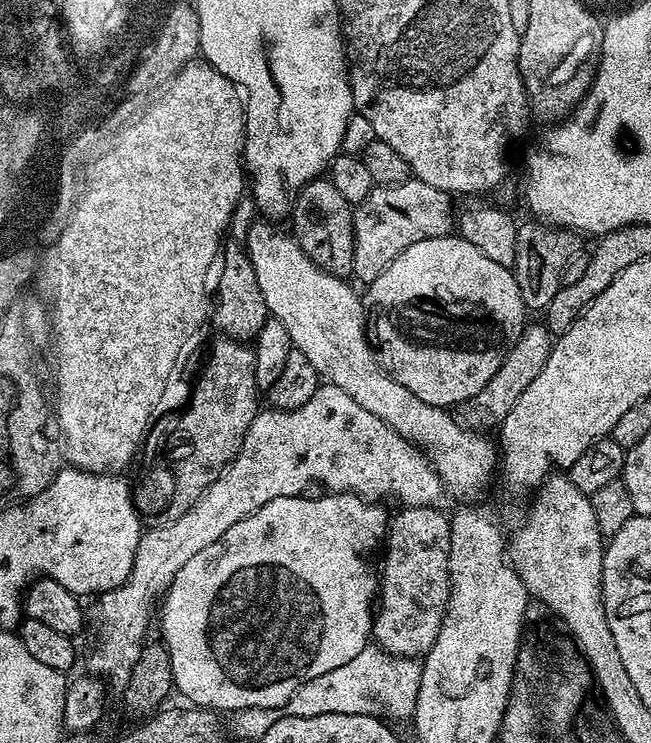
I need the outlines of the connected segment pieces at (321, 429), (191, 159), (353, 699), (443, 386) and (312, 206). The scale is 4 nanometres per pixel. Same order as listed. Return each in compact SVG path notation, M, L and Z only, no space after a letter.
M324 382L320 389L306 402L306 406L298 406L293 412L277 412L275 410L257 411L254 422L246 430L244 444L240 452L232 459L232 463L224 469L216 481L198 498L196 505L182 518L169 524L157 524L141 531L140 541L134 554L134 566L130 566L130 574L122 586L109 592L99 593L95 597L96 620L104 624L104 641L96 652L96 664L108 675L106 684L109 689L123 690L130 682L130 674L134 662L138 662L138 654L142 654L146 643L144 635L148 632L148 622L153 621L152 603L159 601L171 586L173 578L198 554L206 550L213 542L218 542L234 522L242 522L250 514L257 512L266 502L274 502L274 498L299 496L309 491L308 487L317 480L325 484L325 489L332 492L354 492L369 502L384 502L389 496L392 500L401 500L401 505L410 508L447 509L450 493L442 478L436 472L432 461L404 440L382 418L374 418L370 410L358 406L350 394L338 390L338 386Z
M192 62L185 67L183 71L183 79L179 79L179 84L169 88L163 95L161 105L157 108L152 108L147 116L144 116L143 123L137 127L127 131L123 135L120 145L116 150L111 151L107 159L99 163L98 169L93 171L96 183L90 184L87 199L84 199L81 204L79 220L74 224L74 228L66 230L63 239L59 242L58 249L49 257L47 264L40 270L39 279L44 282L44 288L48 291L47 298L54 308L56 324L59 332L62 334L62 398L64 400L62 408L62 422L58 425L58 432L64 435L64 442L62 441L63 451L66 453L66 460L73 468L80 468L83 472L102 472L105 474L120 474L123 473L123 468L131 462L132 459L137 459L138 453L141 451L142 445L146 439L146 433L149 431L150 425L153 423L154 417L157 415L156 407L160 404L160 399L164 396L164 391L168 388L168 379L172 376L172 371L176 368L176 363L180 360L180 351L188 344L188 339L199 330L204 324L204 319L209 319L210 316L210 277L214 272L214 265L217 263L218 257L222 252L222 241L225 239L226 233L229 231L232 215L236 209L236 203L240 201L240 197L246 192L246 169L243 162L244 155L244 100L242 99L241 89L237 88L232 83L230 78L222 75L219 68L211 68L206 62Z
M369 646L355 658L350 658L343 666L338 666L326 674L318 674L318 678L310 678L290 697L286 705L289 716L305 716L314 718L314 714L362 714L375 716L383 714L393 716L396 720L411 721L418 702L418 686L422 682L421 661L411 656L391 656L387 650L379 646Z
M459 234L426 238L422 242L414 242L414 246L406 246L406 250L402 250L402 254L398 254L398 258L394 258L394 262L390 262L390 266L386 266L386 270L382 270L382 274L378 274L378 278L370 281L367 288L368 293L366 291L363 293L362 300L366 305L368 343L372 345L376 353L376 361L389 376L402 382L402 386L406 386L406 390L410 390L410 394L422 398L422 402L426 402L430 406L451 409L452 404L463 406L467 400L474 398L474 394L478 394L482 390L482 386L486 386L486 382L490 382L490 378L494 378L494 374L502 366L506 354L512 349L514 342L518 342L518 338L526 327L526 319L524 320L526 309L522 302L522 294L518 294L515 271L506 266L498 266L498 262L486 258L486 254L482 254L482 250L478 250L478 246L470 246L470 242L463 240Z
M327 178L311 180L311 182L300 191L296 199L296 204L292 208L290 223L292 223L293 229L291 228L291 231L294 233L296 241L318 267L322 270L326 270L332 276L344 278L352 271L352 263L354 262L353 211L353 205L348 204L346 198L342 198L342 194L338 194L338 190L334 190L332 181Z

